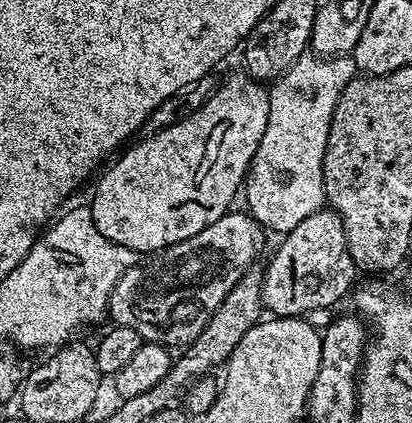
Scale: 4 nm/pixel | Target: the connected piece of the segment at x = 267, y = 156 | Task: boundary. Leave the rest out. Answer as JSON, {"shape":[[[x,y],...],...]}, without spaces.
{"shape":[[[309,51],[301,55],[281,77],[271,82],[268,89],[270,119],[266,131],[262,131],[262,143],[248,168],[247,178],[242,186],[242,197],[248,200],[247,212],[265,230],[273,229],[277,235],[294,231],[306,215],[314,215],[325,208],[324,195],[324,152],[330,135],[330,123],[340,93],[348,82],[357,76],[356,60],[346,57],[318,57]]]}

